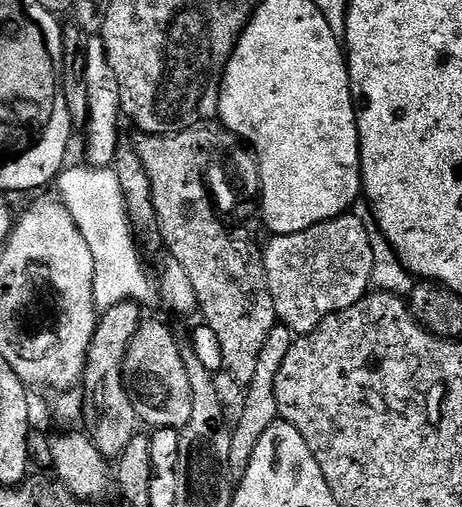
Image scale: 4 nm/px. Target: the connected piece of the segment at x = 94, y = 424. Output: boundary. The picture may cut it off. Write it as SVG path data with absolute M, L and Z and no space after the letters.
M123 300L121 304L103 309L99 313L94 338L90 342L88 361L84 363L82 395L86 428L88 424L87 431L93 442L109 458L119 457L134 434L134 413L128 388L124 384L124 363L130 342L142 323L140 312L141 305L131 300Z

